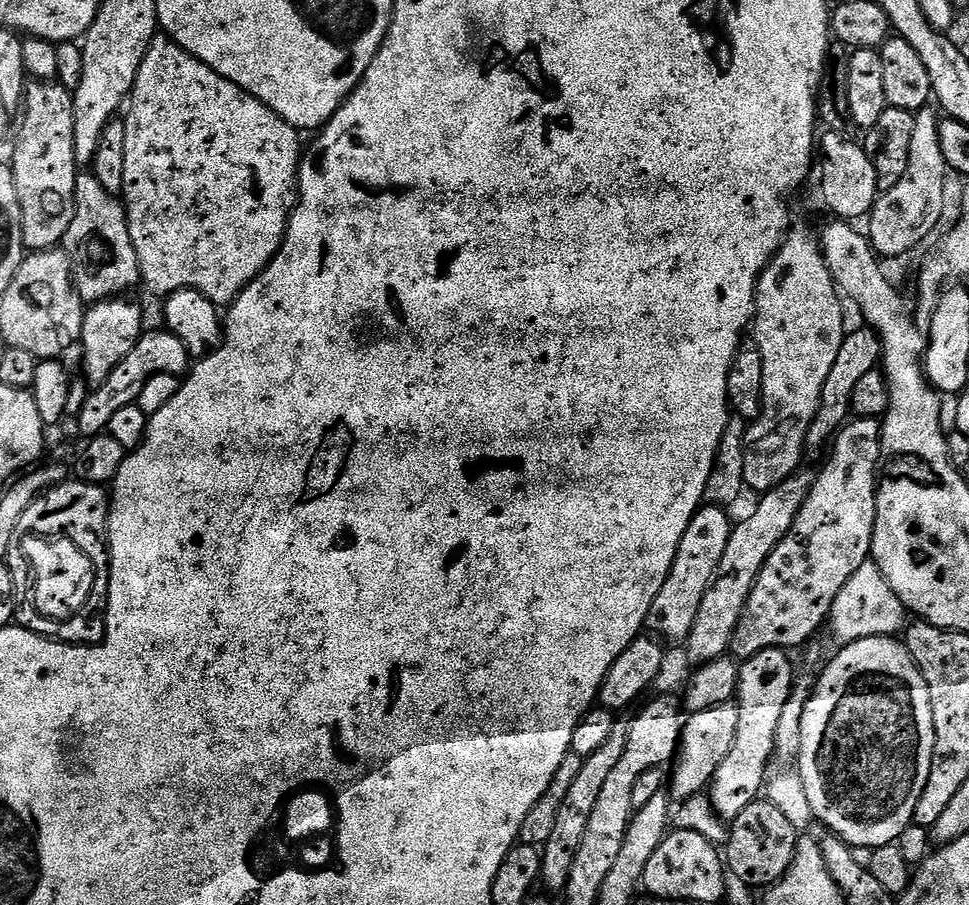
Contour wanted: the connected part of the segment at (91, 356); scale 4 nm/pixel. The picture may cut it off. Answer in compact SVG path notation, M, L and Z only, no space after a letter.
M109 298L91 305L84 313L82 334L78 341L78 348L84 351L83 379L89 385L99 386L106 382L114 368L139 342L146 332L144 326L144 312L130 298Z

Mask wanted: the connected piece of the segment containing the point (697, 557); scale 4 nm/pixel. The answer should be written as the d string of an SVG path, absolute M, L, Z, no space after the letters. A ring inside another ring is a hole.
M702 506L690 518L690 526L686 526L686 534L682 534L682 542L678 542L678 554L670 566L670 574L666 582L662 582L662 590L654 598L650 606L650 614L646 625L647 631L653 637L667 642L669 645L687 641L690 630L694 630L694 618L698 618L698 609L702 606L702 597L705 596L714 574L718 570L718 562L722 562L722 554L726 550L726 542L730 542L730 534L734 527L734 520L727 516L725 509L720 506Z

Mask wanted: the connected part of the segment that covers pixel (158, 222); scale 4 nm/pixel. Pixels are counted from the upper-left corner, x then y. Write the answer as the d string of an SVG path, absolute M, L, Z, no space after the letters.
M157 34L152 39L146 50L146 58L142 58L138 78L134 82L132 95L126 104L127 112L128 116L123 117L126 126L126 182L122 200L126 205L129 234L133 239L134 250L137 251L143 287L146 286L150 291L157 292L160 298L167 298L170 293L179 292L182 288L192 288L195 292L201 292L214 305L231 305L232 301L240 296L240 291L253 278L259 276L260 271L276 256L276 251L284 241L284 235L288 233L290 209L298 196L302 155L301 133L288 125L278 114L274 114L274 110L258 102L258 98L234 86L234 82L222 78L214 70L210 70L210 66L191 56L185 48L179 48L173 40L163 34Z

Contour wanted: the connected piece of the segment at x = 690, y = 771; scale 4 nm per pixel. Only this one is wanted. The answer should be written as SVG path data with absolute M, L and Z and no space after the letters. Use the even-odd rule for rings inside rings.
M735 703L714 706L710 710L691 713L684 720L684 729L680 731L680 747L674 757L676 769L670 772L670 792L683 802L692 796L701 795L711 785L714 774L722 762L726 762L726 754L734 746L738 734L738 710Z

